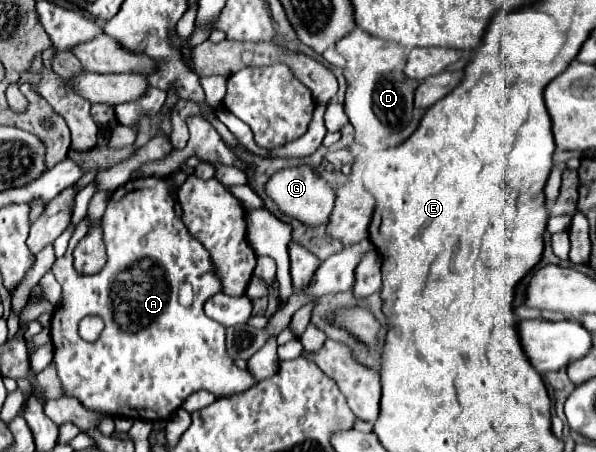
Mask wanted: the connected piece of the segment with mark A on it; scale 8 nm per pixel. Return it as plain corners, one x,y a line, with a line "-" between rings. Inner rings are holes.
157,176
135,178
111,194
109,206
101,218
103,242
107,246
107,264
99,274
83,276
73,268
73,250
89,232
89,220
83,218
69,240
63,258
53,264
53,274
61,284
61,304
53,310
51,340
55,346
57,374
63,382
67,396
79,398
87,408
101,410
109,416
141,418
141,420
167,420
179,404
197,390
209,390
217,398
243,392
255,386
247,370
239,370
225,348
225,328
207,318
203,304
223,290
223,282
215,270
209,252
195,240
185,224
173,212
169,196
169,180
-
181,284
191,286
189,302
181,302
-
85,316
101,316
105,328
97,342
83,342
77,334
77,324

